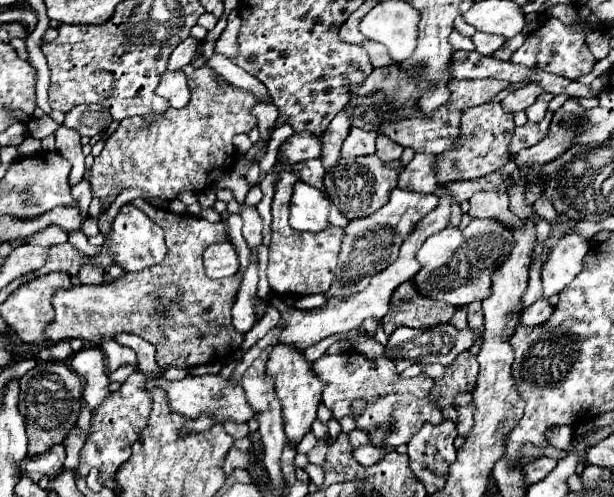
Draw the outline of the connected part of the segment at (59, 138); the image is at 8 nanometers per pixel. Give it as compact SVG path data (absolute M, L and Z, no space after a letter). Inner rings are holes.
M59 126L55 132L55 150L71 162L69 184L75 186L83 180L85 174L85 156L81 152L81 136L77 130L69 130L67 126Z

